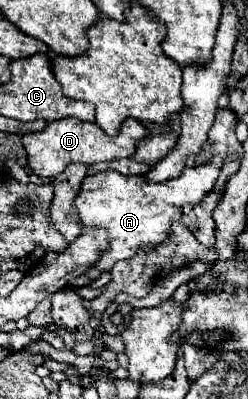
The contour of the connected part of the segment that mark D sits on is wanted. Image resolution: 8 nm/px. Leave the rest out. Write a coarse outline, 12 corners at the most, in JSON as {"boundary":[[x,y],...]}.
{"boundary":[[65,118],[23,134],[27,164],[55,178],[73,162],[131,158],[147,136],[133,118],[115,138]]}

